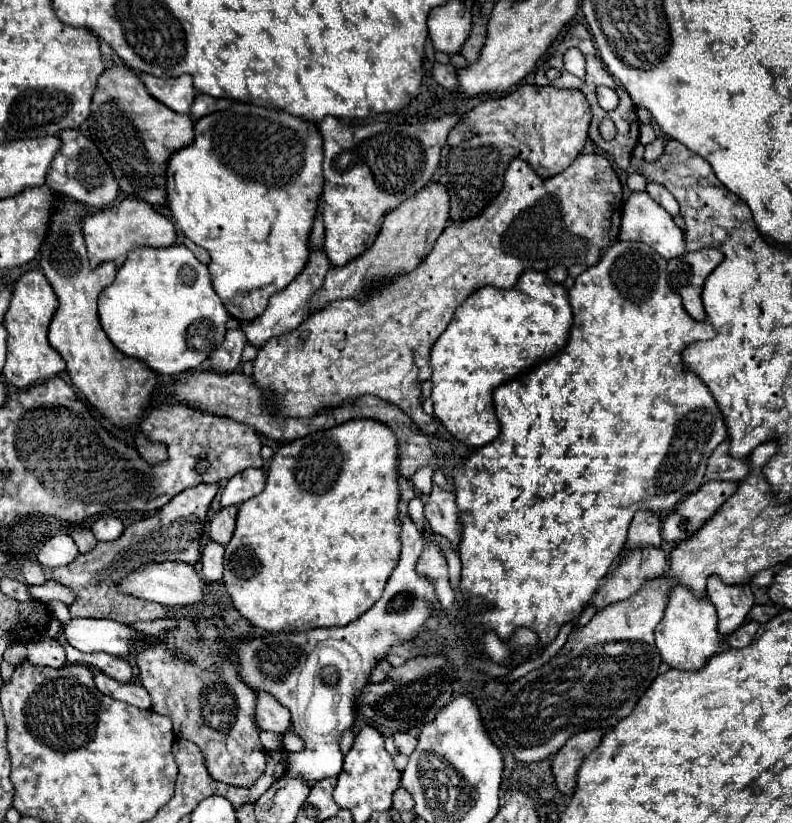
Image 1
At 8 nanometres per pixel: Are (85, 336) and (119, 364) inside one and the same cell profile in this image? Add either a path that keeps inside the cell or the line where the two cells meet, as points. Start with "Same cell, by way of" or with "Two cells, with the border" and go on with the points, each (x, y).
Same cell, by way of (102, 364)

